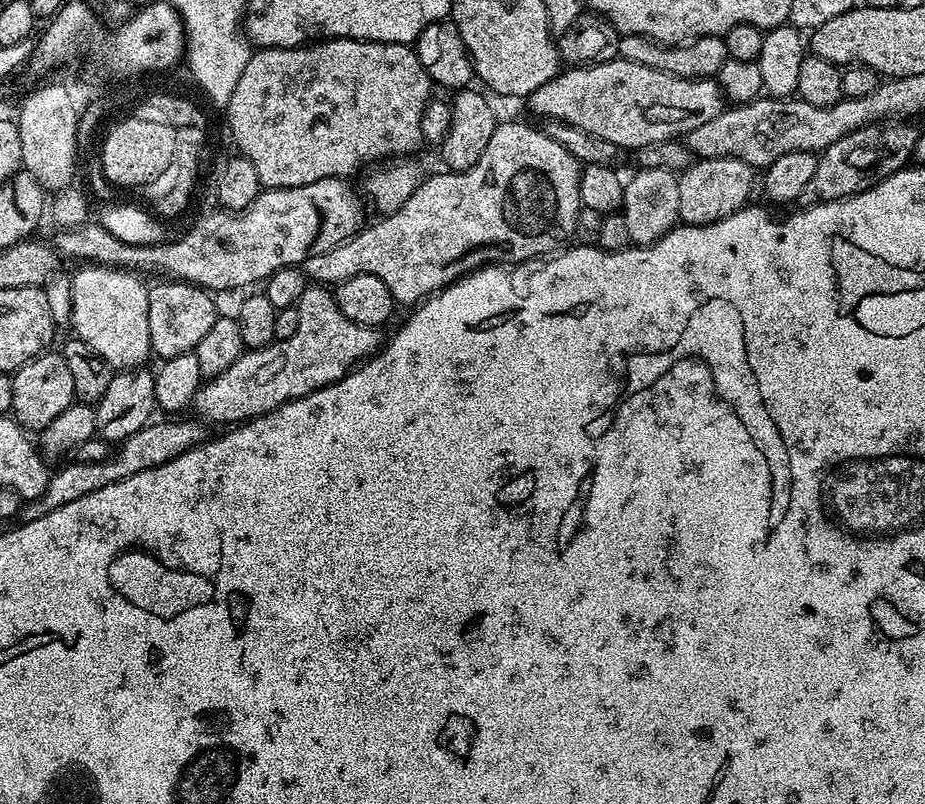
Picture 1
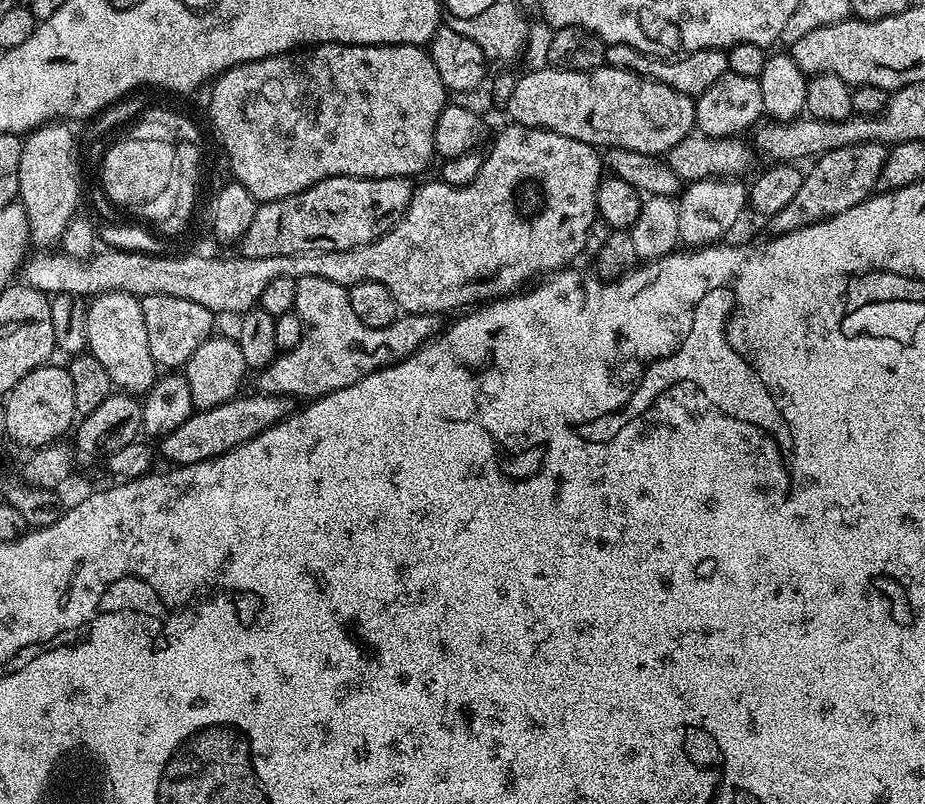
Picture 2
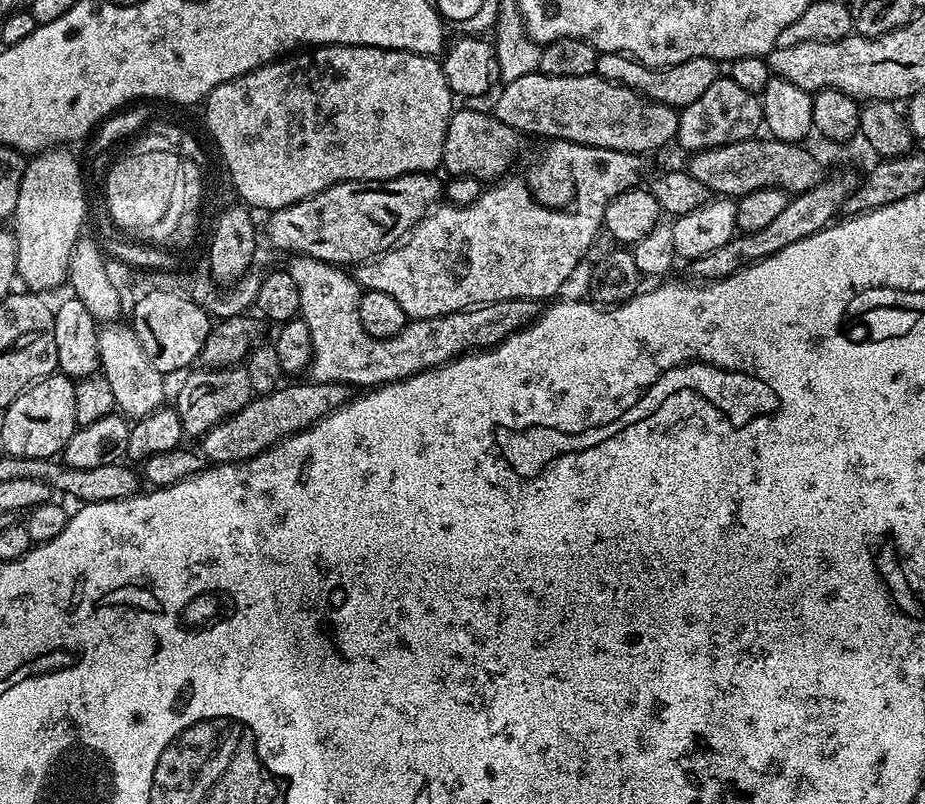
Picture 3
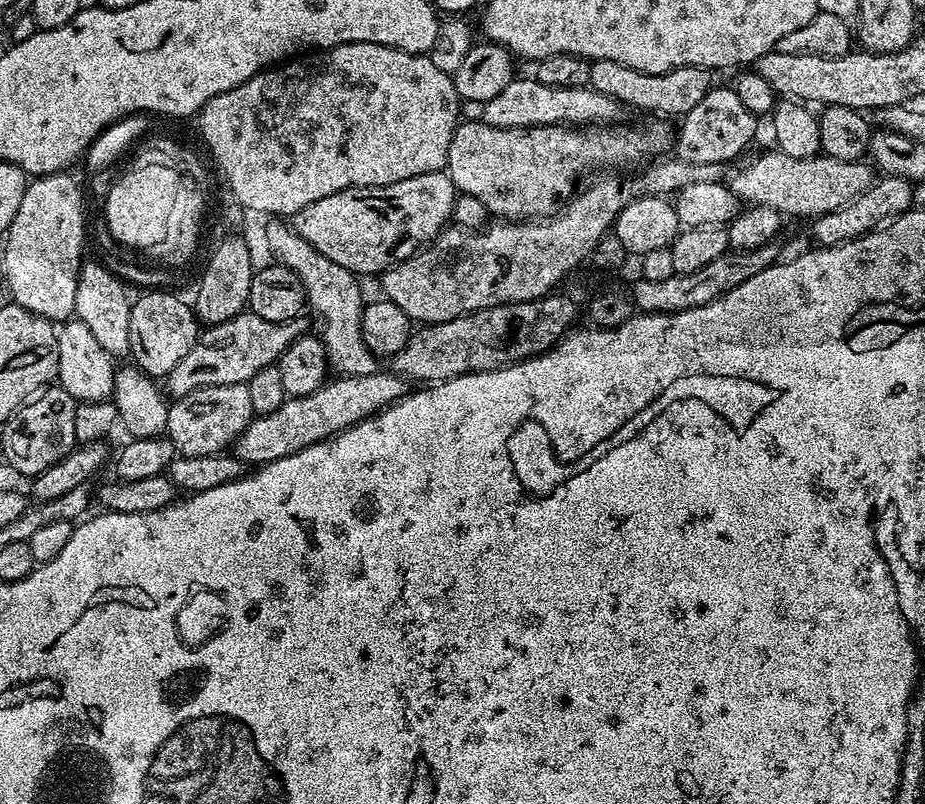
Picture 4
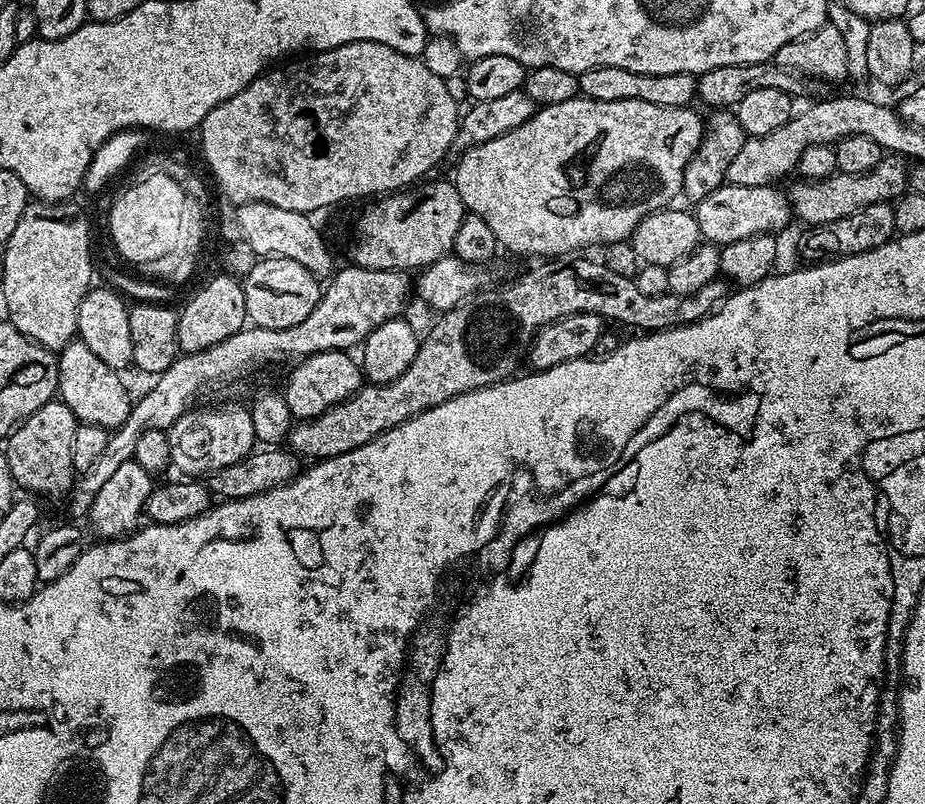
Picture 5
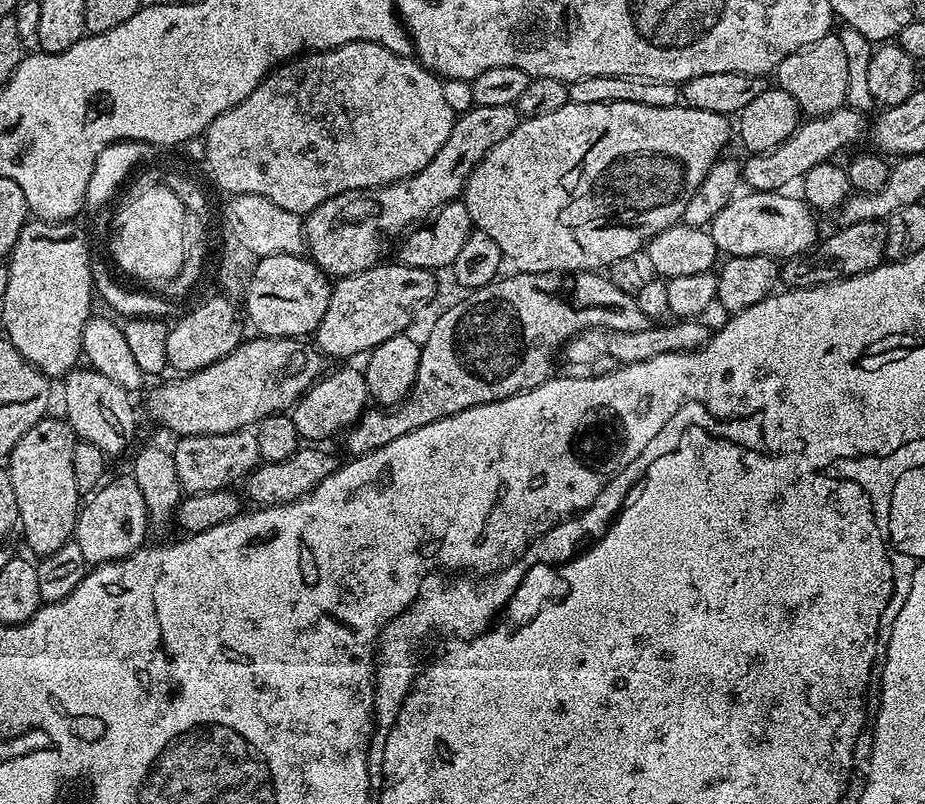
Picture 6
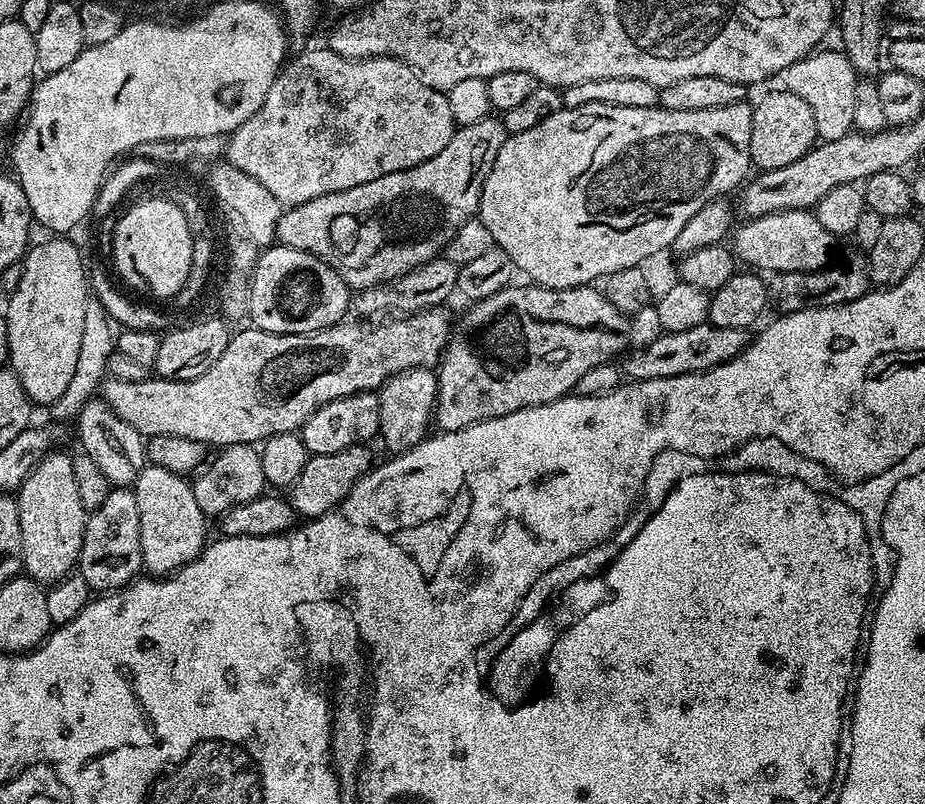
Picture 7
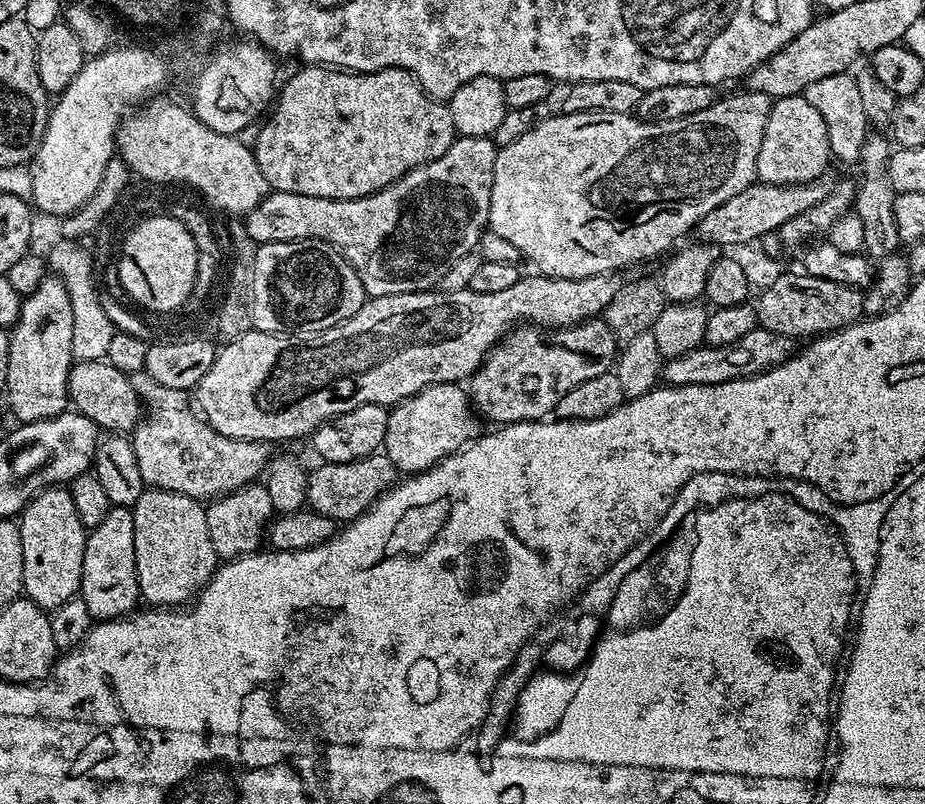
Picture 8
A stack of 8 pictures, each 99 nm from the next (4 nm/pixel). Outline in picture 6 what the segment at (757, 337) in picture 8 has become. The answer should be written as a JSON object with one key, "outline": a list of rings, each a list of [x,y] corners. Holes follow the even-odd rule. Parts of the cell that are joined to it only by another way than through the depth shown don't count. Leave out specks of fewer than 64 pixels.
{"outline":[[[684,318],[679,322],[672,322],[669,328],[656,328],[649,326],[646,330],[610,330],[609,328],[587,328],[584,332],[579,332],[577,336],[572,336],[562,349],[562,356],[572,364],[586,366],[594,362],[594,358],[609,356],[614,358],[617,365],[633,364],[634,362],[646,362],[646,358],[654,358],[658,354],[667,352],[691,352],[697,348],[704,347],[710,339],[710,328],[700,324],[699,319]]]}

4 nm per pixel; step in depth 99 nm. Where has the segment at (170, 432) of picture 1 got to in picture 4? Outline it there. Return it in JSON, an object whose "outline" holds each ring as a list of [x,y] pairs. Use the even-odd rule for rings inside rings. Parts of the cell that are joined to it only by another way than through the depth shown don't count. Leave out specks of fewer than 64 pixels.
{"outline":[[[378,370],[374,374],[361,376],[340,374],[335,378],[314,390],[314,394],[285,399],[278,410],[265,416],[256,416],[237,438],[234,445],[235,457],[245,466],[263,466],[278,458],[286,458],[298,450],[306,450],[306,446],[328,440],[347,428],[354,427],[358,422],[375,416],[406,394],[405,377],[391,370]]]}

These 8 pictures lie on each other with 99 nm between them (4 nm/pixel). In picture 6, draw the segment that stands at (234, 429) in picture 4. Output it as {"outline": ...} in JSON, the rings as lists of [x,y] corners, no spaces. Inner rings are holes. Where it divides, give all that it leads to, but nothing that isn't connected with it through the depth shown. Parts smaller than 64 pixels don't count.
{"outline":[[[240,428],[228,434],[202,434],[181,436],[171,449],[174,466],[178,466],[178,482],[185,493],[200,493],[231,489],[261,463],[258,454],[258,438],[255,431]]]}

